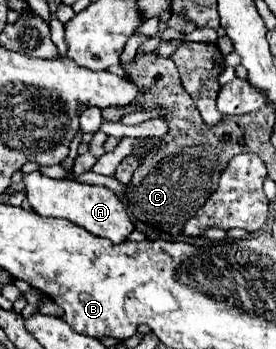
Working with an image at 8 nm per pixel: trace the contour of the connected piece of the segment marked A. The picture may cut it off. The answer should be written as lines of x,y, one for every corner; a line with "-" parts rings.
39,171
23,175
25,195
35,213
41,217
61,217
67,219
97,237
107,237
113,243
121,243
133,231
133,223
121,203
121,199
107,187
87,185
75,179
51,179

